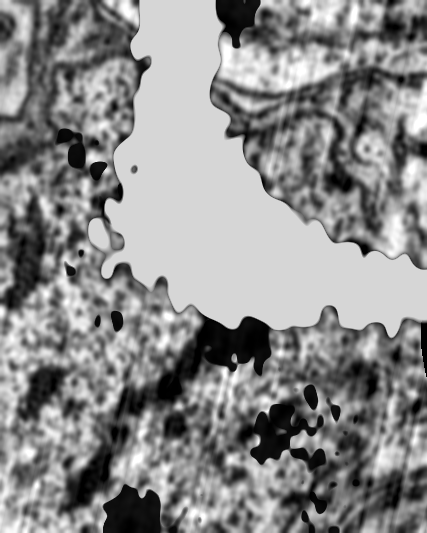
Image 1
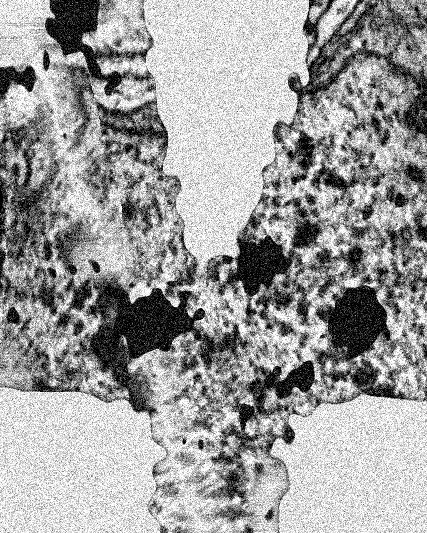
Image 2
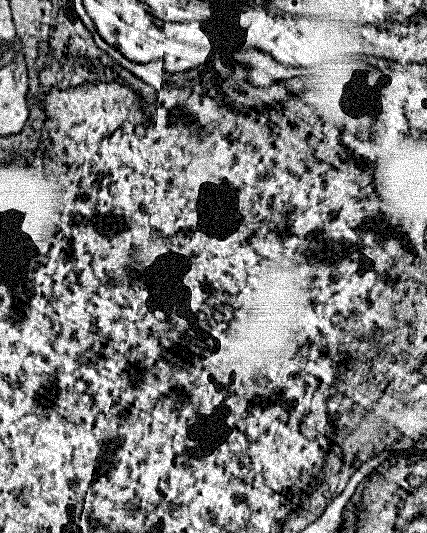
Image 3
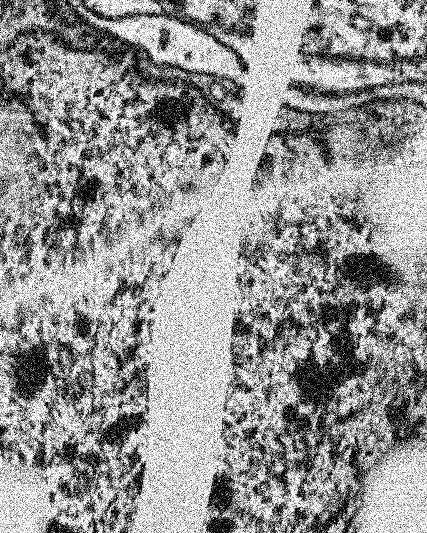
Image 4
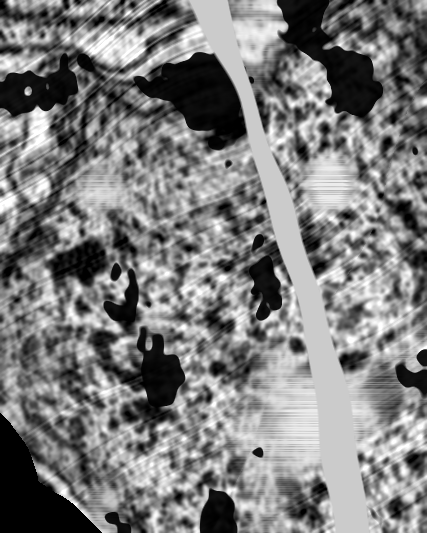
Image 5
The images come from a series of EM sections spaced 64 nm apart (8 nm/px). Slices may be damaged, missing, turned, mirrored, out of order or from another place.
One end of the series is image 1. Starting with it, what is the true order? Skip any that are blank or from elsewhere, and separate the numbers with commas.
1, 3, 5, 4, 2

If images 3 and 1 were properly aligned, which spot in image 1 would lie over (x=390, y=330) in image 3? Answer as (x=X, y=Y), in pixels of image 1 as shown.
(x=381, y=364)

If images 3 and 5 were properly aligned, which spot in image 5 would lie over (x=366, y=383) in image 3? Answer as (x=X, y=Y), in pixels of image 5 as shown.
(x=44, y=396)

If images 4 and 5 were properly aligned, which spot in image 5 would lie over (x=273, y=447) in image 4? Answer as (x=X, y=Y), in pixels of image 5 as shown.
(x=182, y=429)

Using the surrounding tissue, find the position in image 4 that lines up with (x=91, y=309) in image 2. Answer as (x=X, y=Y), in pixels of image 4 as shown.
(x=363, y=327)

